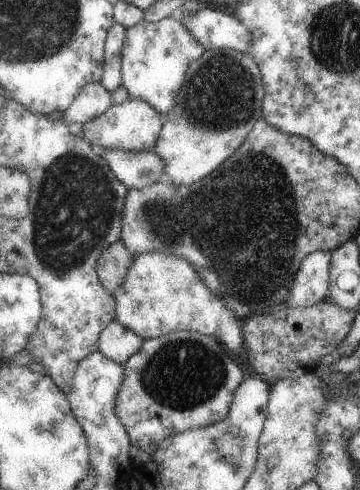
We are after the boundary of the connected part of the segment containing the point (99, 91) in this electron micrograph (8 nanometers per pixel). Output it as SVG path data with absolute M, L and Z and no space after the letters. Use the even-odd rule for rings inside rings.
M100 82L87 83L60 117L67 124L88 122L112 105L110 93Z

